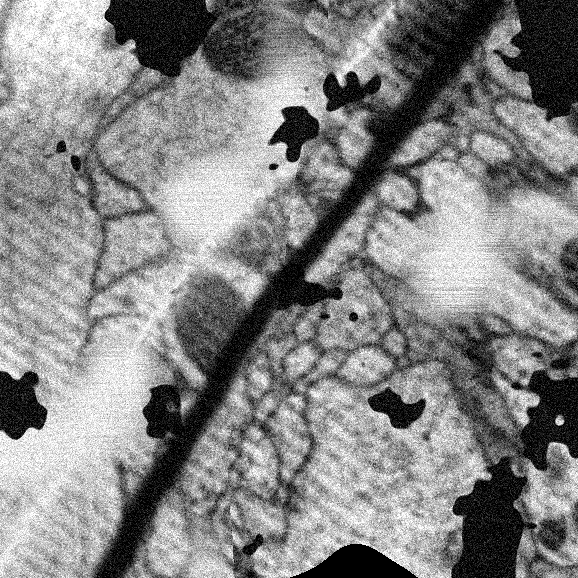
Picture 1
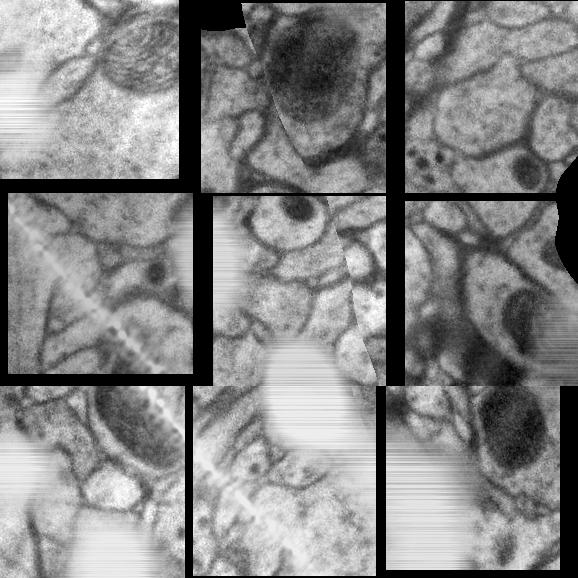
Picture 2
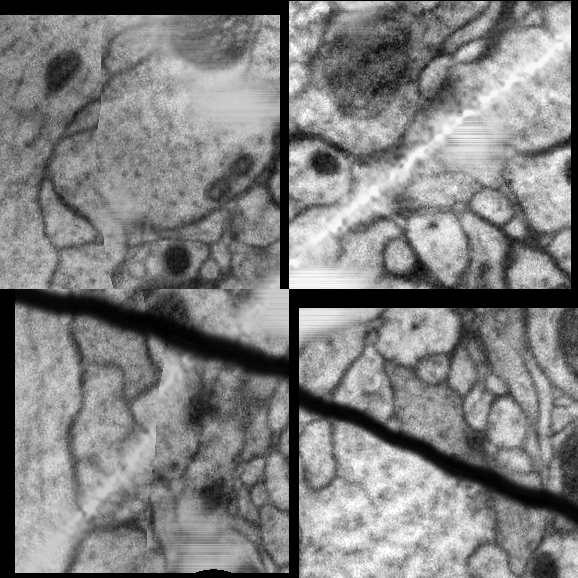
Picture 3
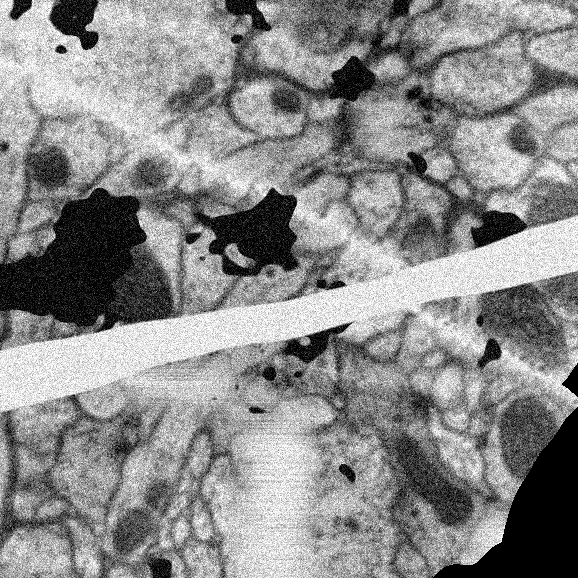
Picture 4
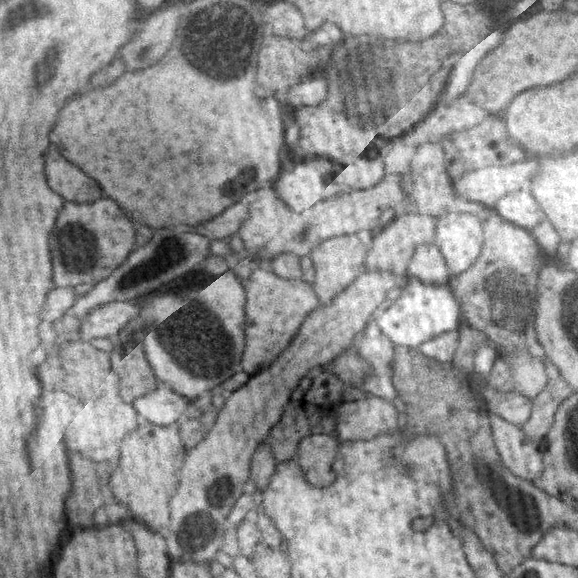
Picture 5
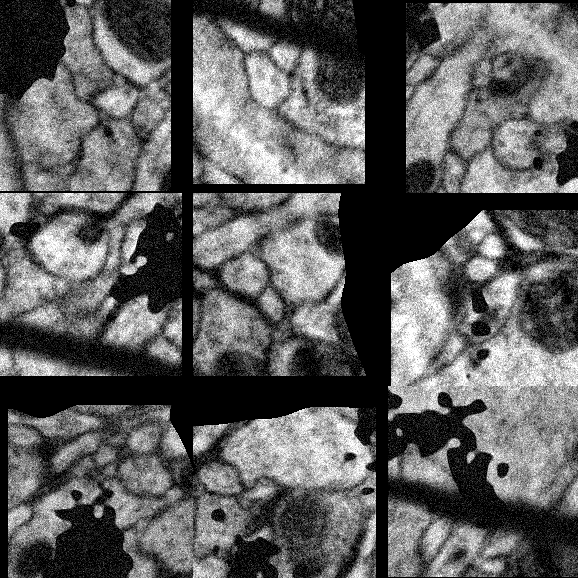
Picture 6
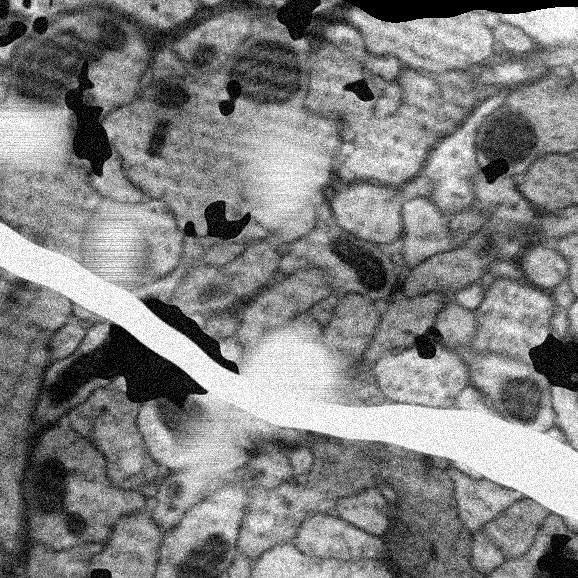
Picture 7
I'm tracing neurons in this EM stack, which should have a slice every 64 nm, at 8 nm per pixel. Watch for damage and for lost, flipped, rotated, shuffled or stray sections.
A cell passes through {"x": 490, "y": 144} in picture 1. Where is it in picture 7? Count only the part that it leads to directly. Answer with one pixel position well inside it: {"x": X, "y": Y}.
{"x": 545, "y": 266}

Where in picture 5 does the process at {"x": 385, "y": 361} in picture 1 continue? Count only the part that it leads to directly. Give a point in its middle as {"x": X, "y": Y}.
{"x": 366, "y": 419}

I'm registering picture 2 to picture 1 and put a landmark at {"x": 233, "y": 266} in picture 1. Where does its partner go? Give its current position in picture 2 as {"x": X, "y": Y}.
{"x": 147, "y": 298}

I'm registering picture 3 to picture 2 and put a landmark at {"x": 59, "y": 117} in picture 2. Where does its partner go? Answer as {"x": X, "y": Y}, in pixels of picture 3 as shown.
{"x": 119, "y": 85}

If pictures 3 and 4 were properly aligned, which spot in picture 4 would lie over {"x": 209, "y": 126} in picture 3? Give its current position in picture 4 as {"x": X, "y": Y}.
{"x": 169, "y": 40}

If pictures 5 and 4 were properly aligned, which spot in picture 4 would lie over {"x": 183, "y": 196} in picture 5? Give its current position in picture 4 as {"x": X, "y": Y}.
{"x": 135, "y": 108}

